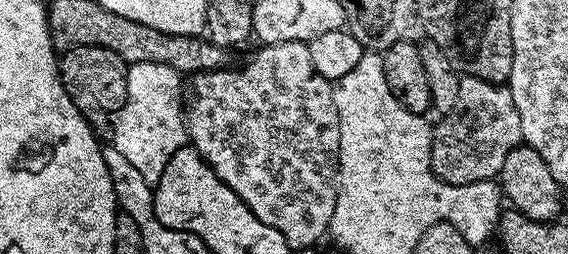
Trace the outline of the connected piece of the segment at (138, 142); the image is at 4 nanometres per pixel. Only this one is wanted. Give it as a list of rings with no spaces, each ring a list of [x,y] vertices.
[[[141,62],[132,64],[127,69],[127,97],[125,106],[121,106],[118,116],[113,121],[113,146],[125,154],[125,158],[141,173],[145,182],[154,186],[161,178],[161,170],[177,154],[179,148],[188,143],[187,117],[185,115],[185,80],[184,77],[169,65],[161,62]]]

